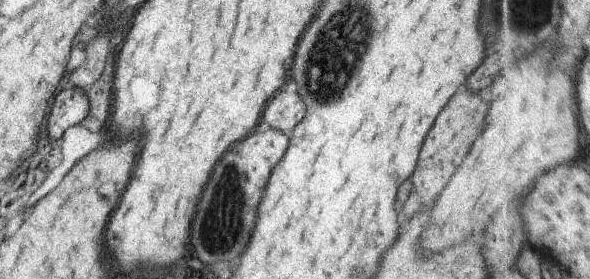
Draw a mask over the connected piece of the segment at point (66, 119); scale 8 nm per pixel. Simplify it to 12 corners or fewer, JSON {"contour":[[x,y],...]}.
{"contour":[[68,85],[53,99],[51,139],[87,115],[87,92]]}

